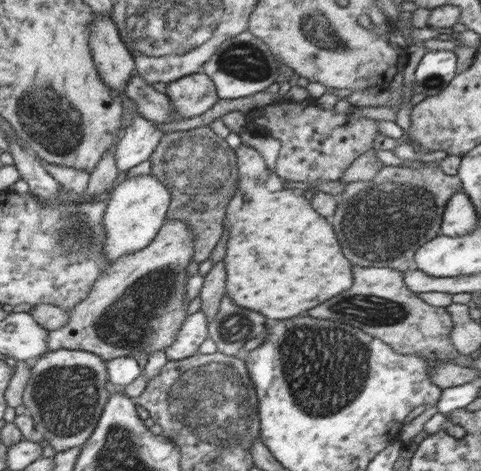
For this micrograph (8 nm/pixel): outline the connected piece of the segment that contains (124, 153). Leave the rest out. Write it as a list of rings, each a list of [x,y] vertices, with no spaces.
[[[133,116],[130,125],[115,146],[114,158],[119,172],[128,172],[130,168],[146,162],[165,134],[158,130],[152,121]]]

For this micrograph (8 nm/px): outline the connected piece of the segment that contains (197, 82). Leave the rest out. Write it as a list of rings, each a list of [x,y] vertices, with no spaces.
[[[204,72],[184,76],[175,82],[168,83],[165,94],[168,96],[171,106],[177,113],[175,116],[180,120],[200,116],[210,110],[219,101],[215,85]]]

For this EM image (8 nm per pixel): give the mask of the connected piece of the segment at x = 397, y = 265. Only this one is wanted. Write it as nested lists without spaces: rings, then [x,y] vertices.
[[[428,162],[419,168],[382,164],[382,170],[372,180],[346,183],[344,192],[337,197],[334,214],[334,232],[340,240],[346,260],[361,267],[390,267],[403,273],[416,270],[415,252],[429,240],[441,234],[443,215],[450,196],[462,192],[457,175],[450,176],[439,167],[439,162]]]

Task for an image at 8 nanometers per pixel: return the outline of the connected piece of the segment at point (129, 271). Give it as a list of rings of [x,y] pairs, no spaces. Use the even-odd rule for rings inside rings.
[[[176,220],[166,221],[157,237],[146,248],[124,254],[122,258],[111,263],[102,271],[102,276],[96,279],[88,296],[68,310],[66,325],[48,331],[47,352],[82,350],[92,352],[106,362],[120,356],[138,359],[141,353],[146,353],[149,359],[149,356],[158,350],[166,351],[176,340],[176,333],[180,331],[184,319],[188,316],[186,268],[192,262],[196,245],[194,234],[188,227],[190,226]]]

